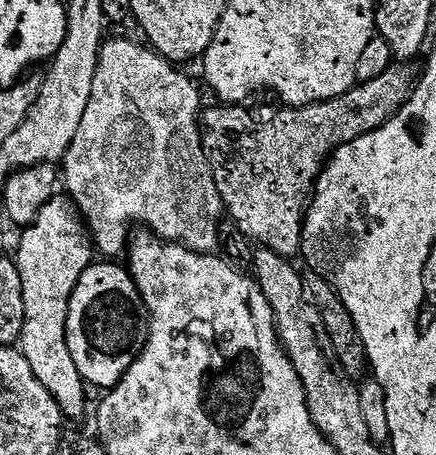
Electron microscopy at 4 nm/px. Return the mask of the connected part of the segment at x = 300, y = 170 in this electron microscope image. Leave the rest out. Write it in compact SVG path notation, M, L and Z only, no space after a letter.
M394 63L386 71L382 71L382 75L378 75L378 79L370 79L369 81L361 81L352 86L350 91L346 91L346 95L342 95L338 99L330 99L329 101L315 101L313 105L298 105L295 107L281 108L281 113L277 115L273 121L268 121L265 125L259 125L250 114L240 105L217 104L217 109L205 108L202 113L202 132L200 138L204 144L204 154L210 163L210 171L214 175L214 183L218 187L218 195L222 199L227 216L230 218L241 231L248 236L249 241L257 246L264 246L270 251L277 252L278 255L289 259L295 258L301 252L300 244L302 243L302 235L304 234L304 214L314 196L316 182L320 179L320 174L324 172L331 156L336 152L337 147L350 143L354 139L358 139L362 135L366 135L370 131L374 131L378 127L382 127L403 107L410 99L413 89L416 88L418 80L418 69L412 63Z

